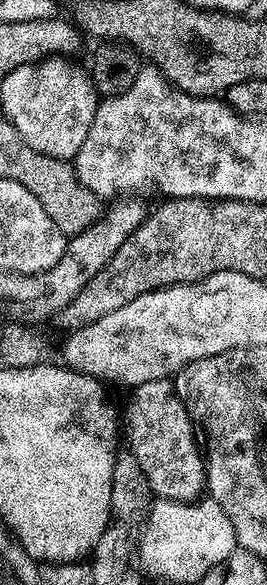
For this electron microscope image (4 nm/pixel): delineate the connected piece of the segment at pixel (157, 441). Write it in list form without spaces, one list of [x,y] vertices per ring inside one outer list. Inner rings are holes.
[[[158,379],[149,381],[132,390],[131,403],[129,405],[129,444],[128,448],[135,457],[138,464],[145,472],[145,477],[149,480],[152,494],[156,498],[181,500],[192,502],[196,500],[204,490],[206,484],[206,468],[199,448],[195,447],[195,437],[191,426],[190,415],[186,408],[174,393],[174,386],[168,379]]]

